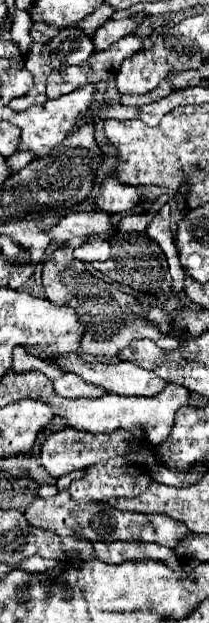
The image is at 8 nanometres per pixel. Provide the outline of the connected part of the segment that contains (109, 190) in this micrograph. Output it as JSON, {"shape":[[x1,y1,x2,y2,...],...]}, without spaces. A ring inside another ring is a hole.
{"shape":[[109,178,103,182,101,194,95,198,97,208,105,212,125,212,143,202,143,194,127,184,121,184,117,178]]}

